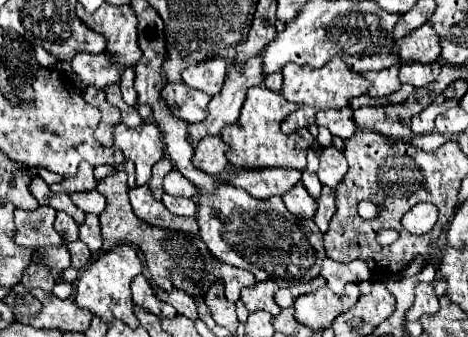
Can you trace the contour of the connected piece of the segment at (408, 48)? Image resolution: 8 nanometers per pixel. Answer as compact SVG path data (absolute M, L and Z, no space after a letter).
M429 23L423 27L411 31L403 39L395 41L395 51L399 57L399 63L433 63L439 59L441 47L439 47L439 37L431 29Z

